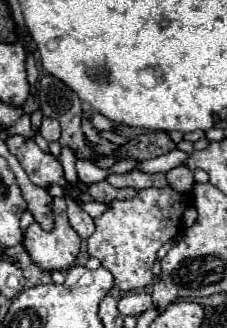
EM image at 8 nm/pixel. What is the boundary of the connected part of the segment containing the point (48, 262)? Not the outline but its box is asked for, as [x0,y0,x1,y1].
[23,198,81,272]

